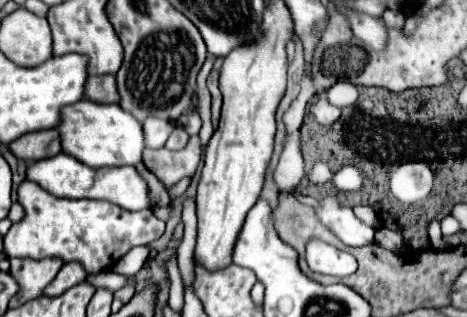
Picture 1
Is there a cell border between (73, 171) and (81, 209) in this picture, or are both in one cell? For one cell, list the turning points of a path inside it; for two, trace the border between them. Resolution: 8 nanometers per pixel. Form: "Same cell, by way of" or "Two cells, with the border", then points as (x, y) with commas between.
Two cells, with the border (27, 179), (37, 182), (44, 190), (57, 197), (103, 200), (111, 202), (113, 205), (121, 206), (124, 210), (129, 210), (130, 212), (150, 209)

